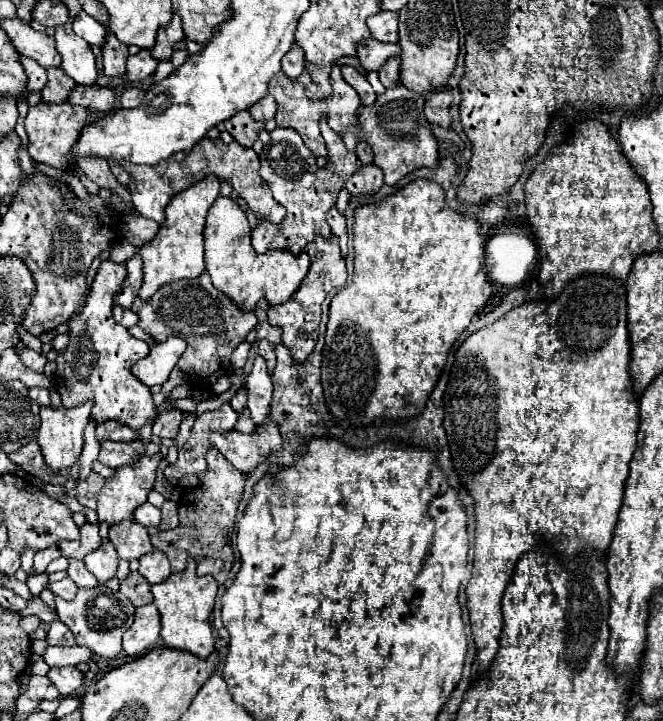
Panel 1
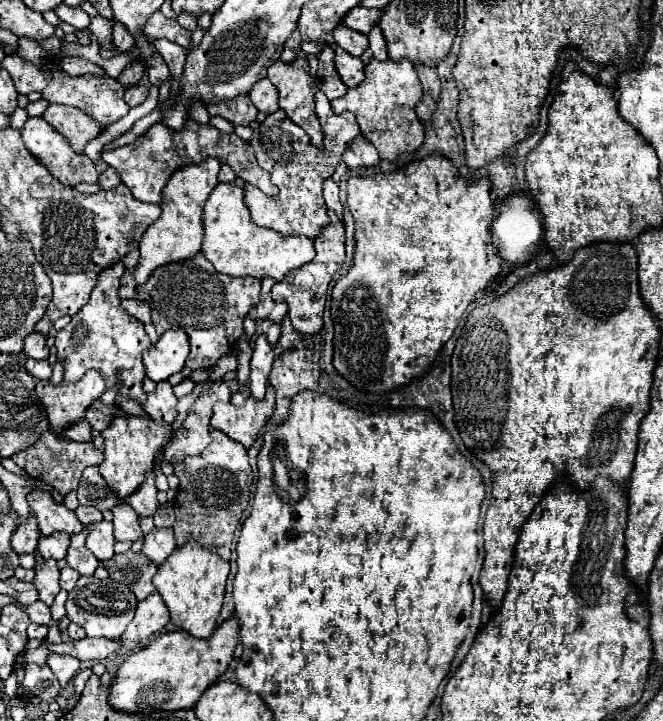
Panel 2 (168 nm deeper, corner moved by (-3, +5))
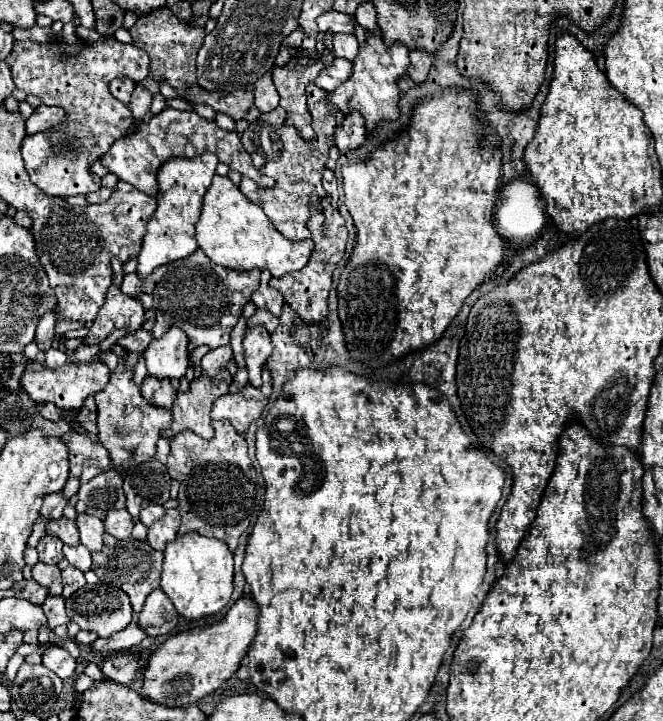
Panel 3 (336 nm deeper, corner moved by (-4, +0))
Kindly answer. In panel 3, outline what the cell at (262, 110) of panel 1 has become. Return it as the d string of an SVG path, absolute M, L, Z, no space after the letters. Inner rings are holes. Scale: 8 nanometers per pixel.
M270 71L266 75L262 75L256 83L254 83L254 105L262 111L262 113L268 113L268 111L274 111L278 107L278 91L272 83L272 77L270 77Z

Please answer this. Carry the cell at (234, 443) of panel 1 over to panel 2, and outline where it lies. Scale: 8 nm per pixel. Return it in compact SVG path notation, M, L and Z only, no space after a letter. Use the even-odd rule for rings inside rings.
M269 384L263 400L249 396L243 406L233 406L231 402L217 402L217 406L213 406L211 426L225 432L235 442L241 442L245 448L249 448L255 442L261 428L271 418L273 410L275 390Z

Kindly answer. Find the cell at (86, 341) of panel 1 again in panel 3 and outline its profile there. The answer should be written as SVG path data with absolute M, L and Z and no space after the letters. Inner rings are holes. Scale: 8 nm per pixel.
M113 257L111 267L112 284L106 293L104 301L106 305L98 311L92 327L82 339L86 345L102 343L114 329L126 329L128 333L136 333L138 329L142 329L142 323L146 321L142 304L134 298L123 295L121 291L124 276L123 263Z

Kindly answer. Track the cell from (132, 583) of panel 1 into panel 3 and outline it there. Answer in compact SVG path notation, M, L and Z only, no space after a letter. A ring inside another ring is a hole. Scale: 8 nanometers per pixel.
M124 539L124 541L118 541L116 547L106 545L98 555L94 555L92 571L100 577L100 581L116 585L124 593L128 593L134 607L134 615L138 615L146 597L160 587L158 583L160 583L160 571L162 571L162 553L154 551L148 543L142 543L136 539Z

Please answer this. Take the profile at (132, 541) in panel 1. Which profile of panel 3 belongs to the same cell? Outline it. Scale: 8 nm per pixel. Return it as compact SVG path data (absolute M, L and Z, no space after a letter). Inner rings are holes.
M114 509L114 511L108 511L108 515L104 519L104 525L106 525L106 531L112 537L122 541L122 539L130 537L132 527L134 527L134 519L126 509Z

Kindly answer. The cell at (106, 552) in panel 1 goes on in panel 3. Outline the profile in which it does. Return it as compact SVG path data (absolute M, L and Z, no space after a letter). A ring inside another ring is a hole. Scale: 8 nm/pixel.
M80 513L76 517L78 523L78 531L80 531L80 543L92 551L92 553L100 553L104 549L104 523L98 517L90 517L86 513Z

